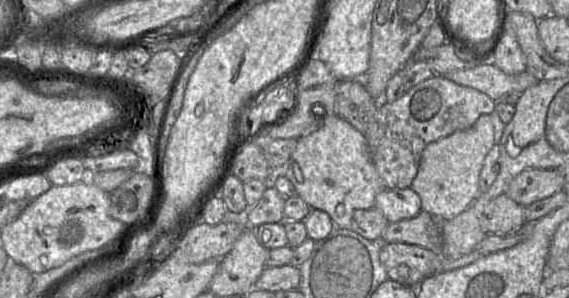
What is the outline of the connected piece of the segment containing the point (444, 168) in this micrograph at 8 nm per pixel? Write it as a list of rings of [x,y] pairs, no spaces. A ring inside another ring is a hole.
[[[482,114],[466,130],[427,144],[410,186],[419,195],[422,210],[450,220],[469,208],[480,194],[479,175],[484,159],[494,144],[494,126],[490,114]]]

